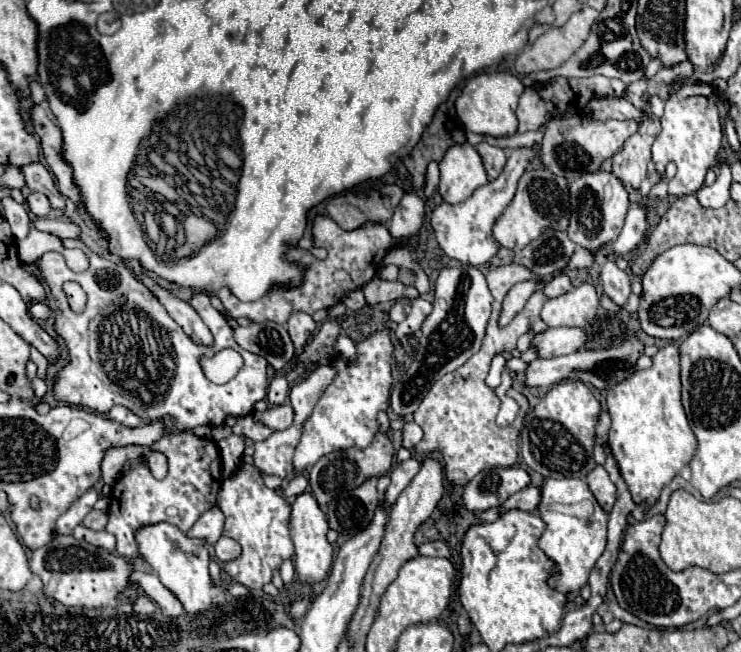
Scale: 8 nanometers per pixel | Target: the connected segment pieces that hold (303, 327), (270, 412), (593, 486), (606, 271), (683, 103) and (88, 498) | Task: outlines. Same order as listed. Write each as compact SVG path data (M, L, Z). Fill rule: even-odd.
M295 311L291 313L289 321L287 321L287 327L289 327L289 335L291 335L291 341L295 345L295 351L301 353L303 347L305 347L305 341L307 337L315 331L315 321L309 313L303 313L303 311Z
M283 403L283 405L277 405L277 407L269 407L263 413L255 413L253 419L261 421L263 425L271 427L273 431L283 431L283 429L293 425L293 415L295 415L293 407L289 403Z
M597 465L589 475L587 475L587 485L593 491L595 499L599 501L599 505L609 513L617 501L617 489L611 483L607 471L603 465Z
M607 261L601 269L601 283L603 283L603 293L609 295L617 305L625 305L631 287L629 287L629 273L619 269L613 261Z
M677 91L665 103L665 113L661 117L663 131L653 143L653 163L659 173L665 171L669 161L675 161L677 173L669 179L669 195L681 197L695 193L703 181L707 169L717 163L717 155L721 149L721 125L717 113L717 93L711 91L705 95L689 95L691 91Z
M95 489L85 491L59 519L57 519L57 533L61 535L69 535L81 521L83 517L93 509L95 501L99 499L99 493Z

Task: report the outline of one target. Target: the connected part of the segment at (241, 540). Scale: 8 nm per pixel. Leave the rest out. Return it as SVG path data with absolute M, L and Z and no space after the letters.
M243 463L236 473L223 479L217 505L225 513L223 535L235 539L241 545L241 555L225 561L223 571L227 573L227 577L245 585L247 589L261 589L271 581L271 571L285 559L291 559L295 555L293 541L289 537L291 505L277 491L269 489L263 483L259 471L247 463Z

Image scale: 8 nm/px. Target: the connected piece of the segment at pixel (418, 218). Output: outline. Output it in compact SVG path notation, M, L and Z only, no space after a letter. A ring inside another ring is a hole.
M405 193L405 199L397 205L393 217L391 217L391 235L393 237L407 237L421 229L425 215L425 203L415 193Z

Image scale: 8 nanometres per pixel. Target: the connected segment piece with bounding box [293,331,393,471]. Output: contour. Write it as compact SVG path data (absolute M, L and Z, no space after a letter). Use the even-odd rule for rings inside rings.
M387 331L375 333L363 339L357 345L357 363L335 359L333 365L337 369L337 377L321 395L319 403L315 405L313 413L305 419L301 429L301 441L295 449L295 471L307 469L321 455L333 453L337 449L353 447L367 447L373 435L379 431L377 413L385 411L389 405L389 389L391 389L391 335Z

